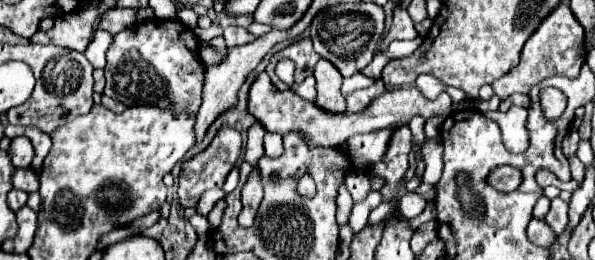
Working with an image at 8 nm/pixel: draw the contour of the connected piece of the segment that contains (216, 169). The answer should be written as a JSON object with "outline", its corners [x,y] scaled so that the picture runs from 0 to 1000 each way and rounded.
{"outline":[[[373,488],[360,542],[353,550],[350,573],[343,573],[333,604],[323,604],[319,619],[313,619],[306,635],[306,665],[303,665],[303,719],[299,719],[299,750],[303,750],[303,781],[306,796],[329,796],[333,765],[339,758],[343,735],[360,727],[360,719],[373,719],[383,665],[390,658],[390,642],[397,635],[400,604],[403,604],[403,565],[407,565],[407,527],[397,496],[387,488]]]}

